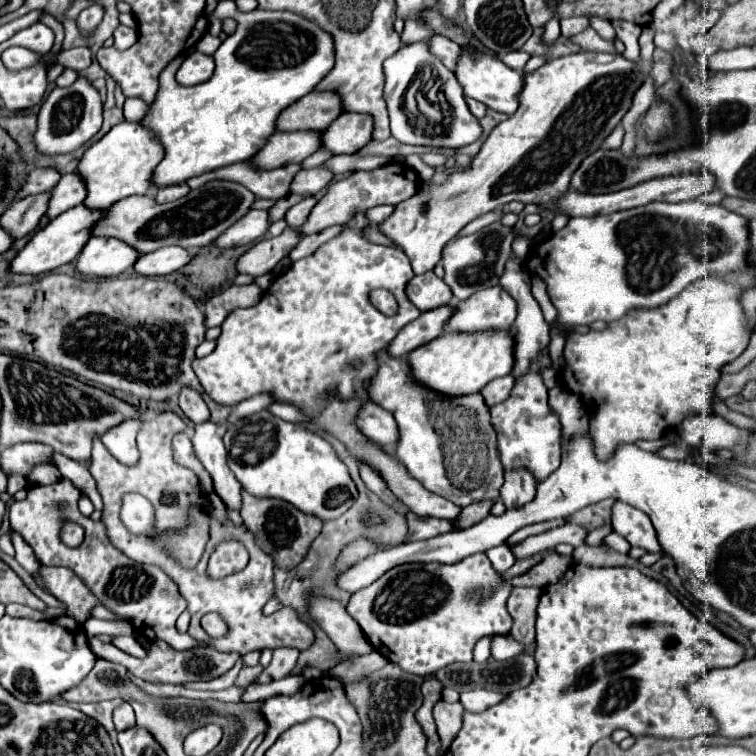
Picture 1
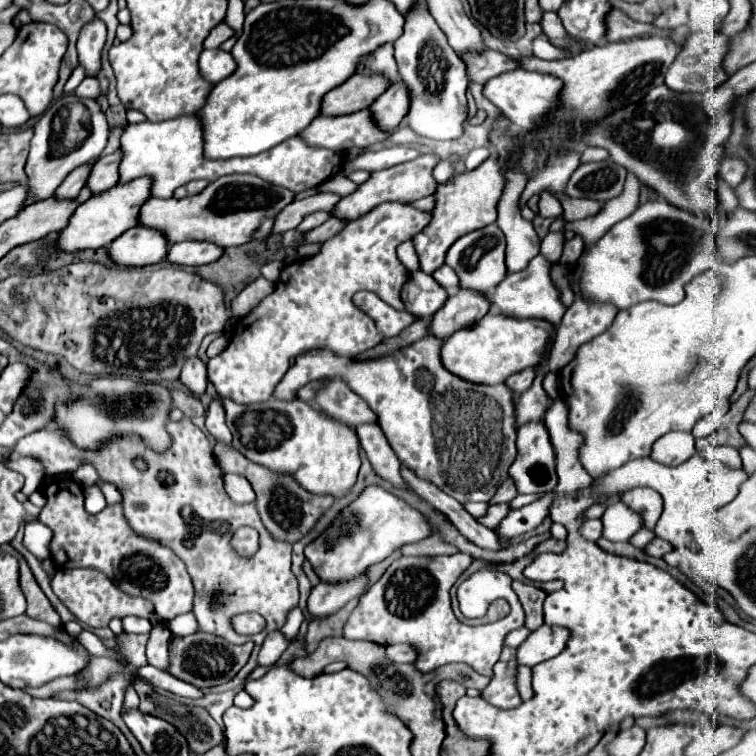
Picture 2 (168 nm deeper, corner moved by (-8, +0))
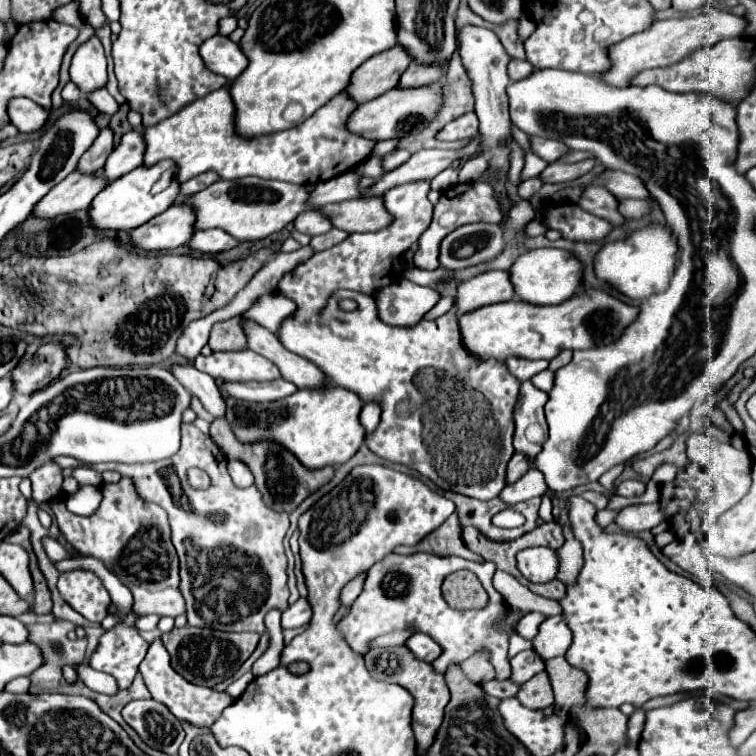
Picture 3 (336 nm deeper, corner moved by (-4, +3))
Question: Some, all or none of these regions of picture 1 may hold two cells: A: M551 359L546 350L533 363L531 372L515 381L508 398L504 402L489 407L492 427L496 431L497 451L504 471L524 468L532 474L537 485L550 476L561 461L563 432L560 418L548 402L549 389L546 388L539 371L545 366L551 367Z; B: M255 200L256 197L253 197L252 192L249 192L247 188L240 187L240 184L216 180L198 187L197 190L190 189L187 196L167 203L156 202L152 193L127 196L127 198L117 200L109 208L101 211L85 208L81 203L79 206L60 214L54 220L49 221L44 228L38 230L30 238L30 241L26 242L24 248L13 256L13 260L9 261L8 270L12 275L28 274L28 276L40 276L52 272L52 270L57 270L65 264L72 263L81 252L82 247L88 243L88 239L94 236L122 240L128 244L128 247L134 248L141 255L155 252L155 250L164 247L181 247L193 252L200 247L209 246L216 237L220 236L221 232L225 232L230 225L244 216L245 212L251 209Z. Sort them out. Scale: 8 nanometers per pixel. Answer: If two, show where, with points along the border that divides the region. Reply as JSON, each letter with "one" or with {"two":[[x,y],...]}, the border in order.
{"A":"one","B":{"two":[[101,211],[100,216],[91,227],[91,236]]}}

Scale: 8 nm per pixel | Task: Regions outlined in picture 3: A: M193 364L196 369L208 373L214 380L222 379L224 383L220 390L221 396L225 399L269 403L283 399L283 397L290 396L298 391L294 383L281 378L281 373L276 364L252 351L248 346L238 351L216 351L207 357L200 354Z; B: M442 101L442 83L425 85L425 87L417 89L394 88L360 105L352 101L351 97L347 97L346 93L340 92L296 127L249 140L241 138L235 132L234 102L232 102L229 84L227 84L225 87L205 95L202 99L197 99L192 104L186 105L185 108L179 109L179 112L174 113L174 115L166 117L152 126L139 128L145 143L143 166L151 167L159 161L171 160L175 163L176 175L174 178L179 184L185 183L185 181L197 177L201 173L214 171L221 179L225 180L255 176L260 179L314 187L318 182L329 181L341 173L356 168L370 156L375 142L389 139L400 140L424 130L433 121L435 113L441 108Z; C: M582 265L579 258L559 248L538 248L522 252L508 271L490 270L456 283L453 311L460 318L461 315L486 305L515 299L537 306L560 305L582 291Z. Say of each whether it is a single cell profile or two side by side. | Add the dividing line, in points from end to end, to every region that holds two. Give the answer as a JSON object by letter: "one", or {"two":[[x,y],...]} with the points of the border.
{"A":{"two":[[280,378],[265,381],[224,382]]},"B":{"two":[[357,105],[348,115],[344,123],[345,128],[348,131],[370,138],[374,142]]},"C":{"two":[[509,270],[508,277],[516,298]]}}

